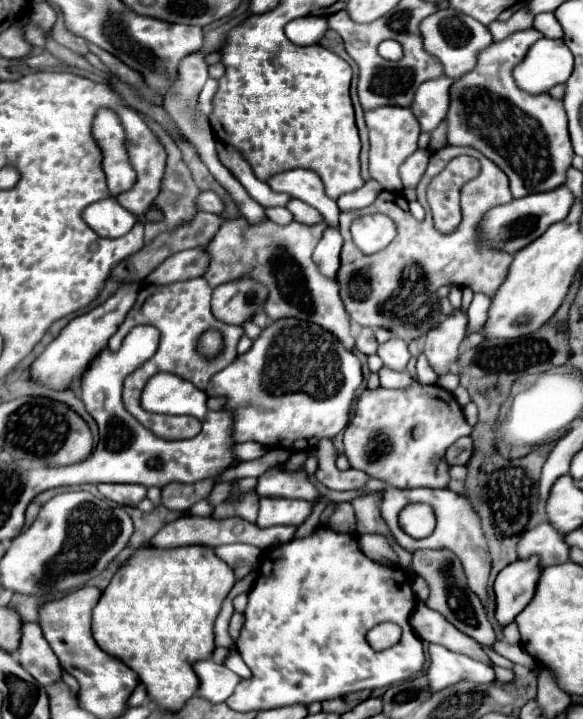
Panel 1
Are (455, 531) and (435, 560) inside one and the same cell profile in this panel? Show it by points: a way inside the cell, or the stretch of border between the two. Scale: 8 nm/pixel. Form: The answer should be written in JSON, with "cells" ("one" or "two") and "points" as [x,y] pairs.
{"cells":"two","points":[[412,554],[418,550],[448,549],[452,551],[462,563],[469,589],[472,589],[472,592],[477,596]]}

